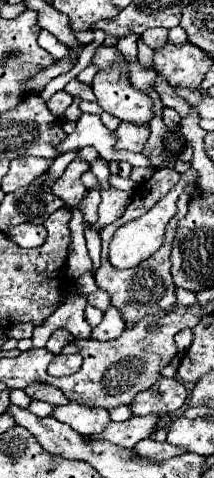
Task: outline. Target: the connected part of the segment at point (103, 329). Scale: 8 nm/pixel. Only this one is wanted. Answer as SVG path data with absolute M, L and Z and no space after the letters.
M109 307L109 309L105 311L103 321L101 321L97 327L93 327L91 339L109 341L109 339L119 337L123 331L125 331L125 321L119 317L119 311L117 311L115 307Z

